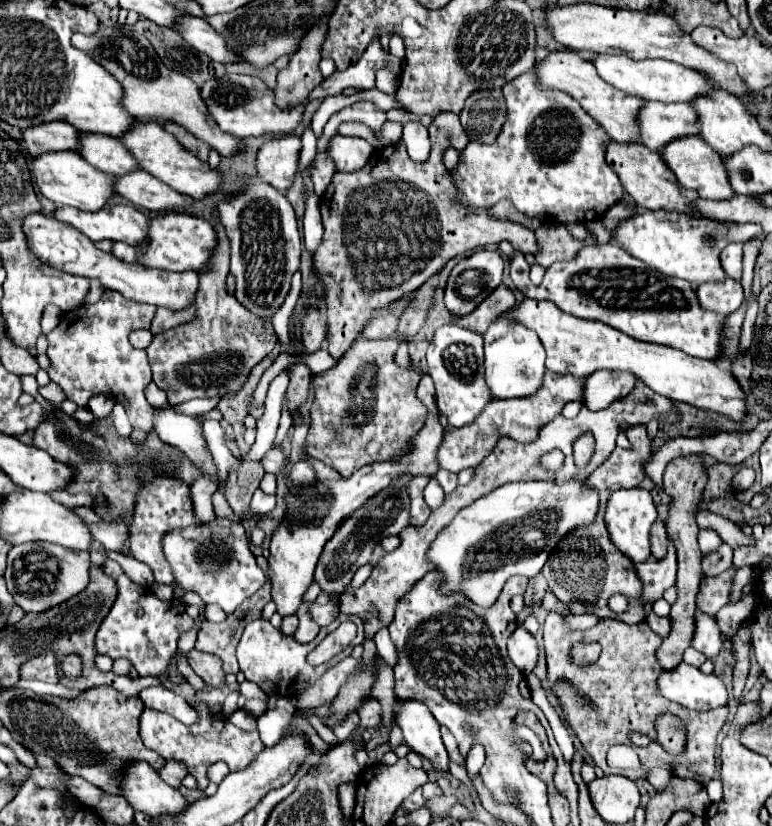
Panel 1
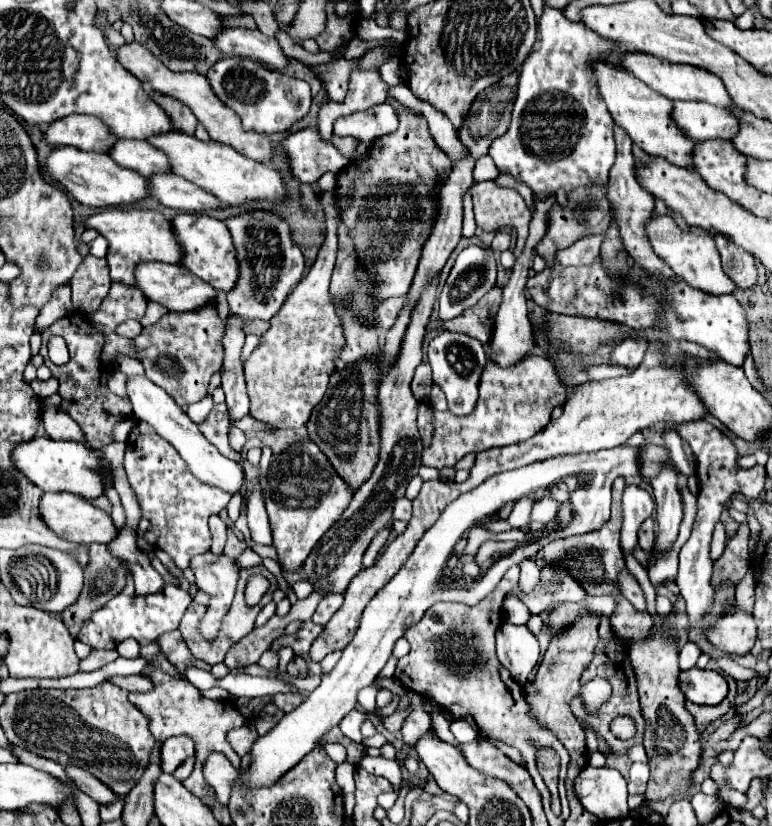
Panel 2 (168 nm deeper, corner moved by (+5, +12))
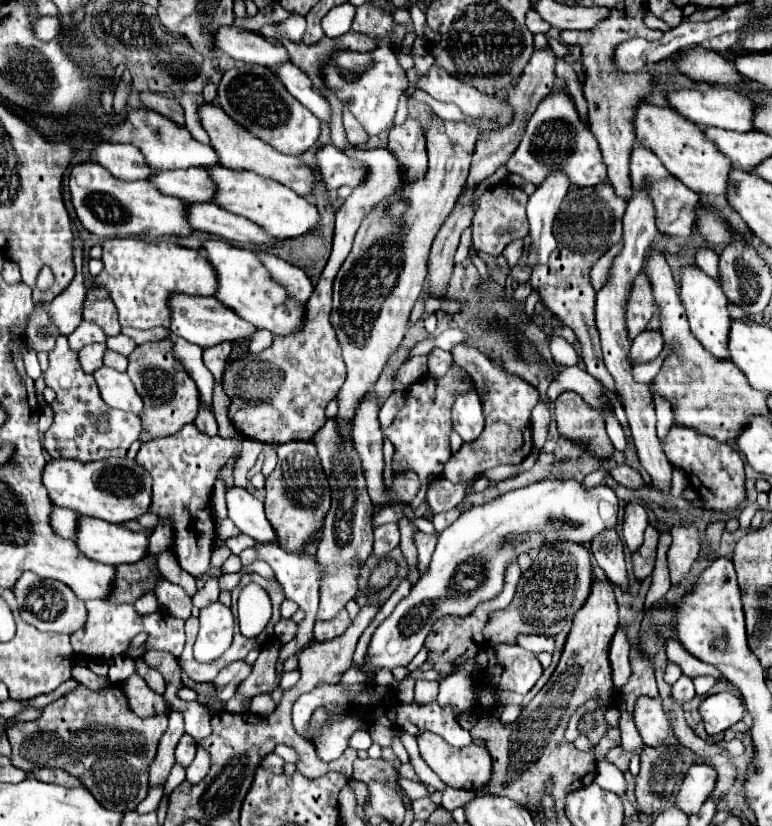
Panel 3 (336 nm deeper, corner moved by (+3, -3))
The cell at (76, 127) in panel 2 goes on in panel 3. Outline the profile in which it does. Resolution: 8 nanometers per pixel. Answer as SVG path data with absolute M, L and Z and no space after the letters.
M106 141L106 143L100 143L98 149L94 149L92 159L98 161L102 167L106 167L114 177L124 181L148 179L150 175L154 175L144 155L134 145Z

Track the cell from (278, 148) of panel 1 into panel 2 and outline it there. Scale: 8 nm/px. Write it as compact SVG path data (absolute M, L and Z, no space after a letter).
M304 128L288 134L282 142L290 174L300 182L316 182L324 172L340 172L348 160L330 144L322 142L316 128Z

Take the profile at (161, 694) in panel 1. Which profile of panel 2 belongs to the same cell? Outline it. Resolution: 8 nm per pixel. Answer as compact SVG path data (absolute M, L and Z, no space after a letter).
M132 674L132 676L114 676L110 678L110 682L118 684L120 688L128 690L128 692L150 692L154 688L152 680L144 674Z

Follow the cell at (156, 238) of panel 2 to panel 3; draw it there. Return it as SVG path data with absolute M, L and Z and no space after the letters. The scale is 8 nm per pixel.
M108 239L102 243L104 269L92 285L108 291L114 301L122 327L152 329L170 327L168 301L174 293L216 295L216 275L204 253L178 247L176 243L146 243L140 239Z

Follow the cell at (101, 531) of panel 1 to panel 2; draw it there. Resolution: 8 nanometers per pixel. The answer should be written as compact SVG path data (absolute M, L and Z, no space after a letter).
M118 370L112 372L110 378L108 378L108 388L110 388L110 392L118 394L120 398L128 398L128 394L126 394L126 374L118 372Z

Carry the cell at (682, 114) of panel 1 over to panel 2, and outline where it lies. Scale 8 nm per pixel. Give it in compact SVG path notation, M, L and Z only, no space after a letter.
M674 100L672 122L692 140L730 140L738 130L736 116L732 116L728 108L716 108L712 104L686 100Z

